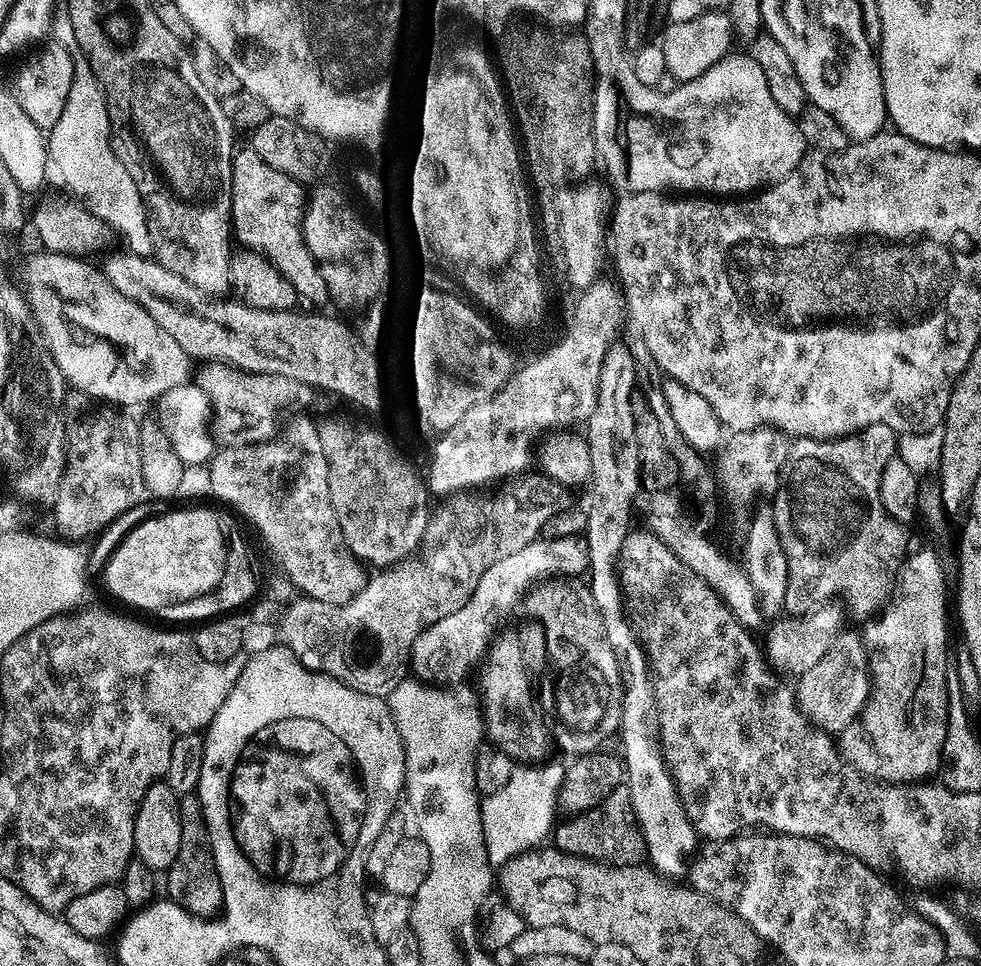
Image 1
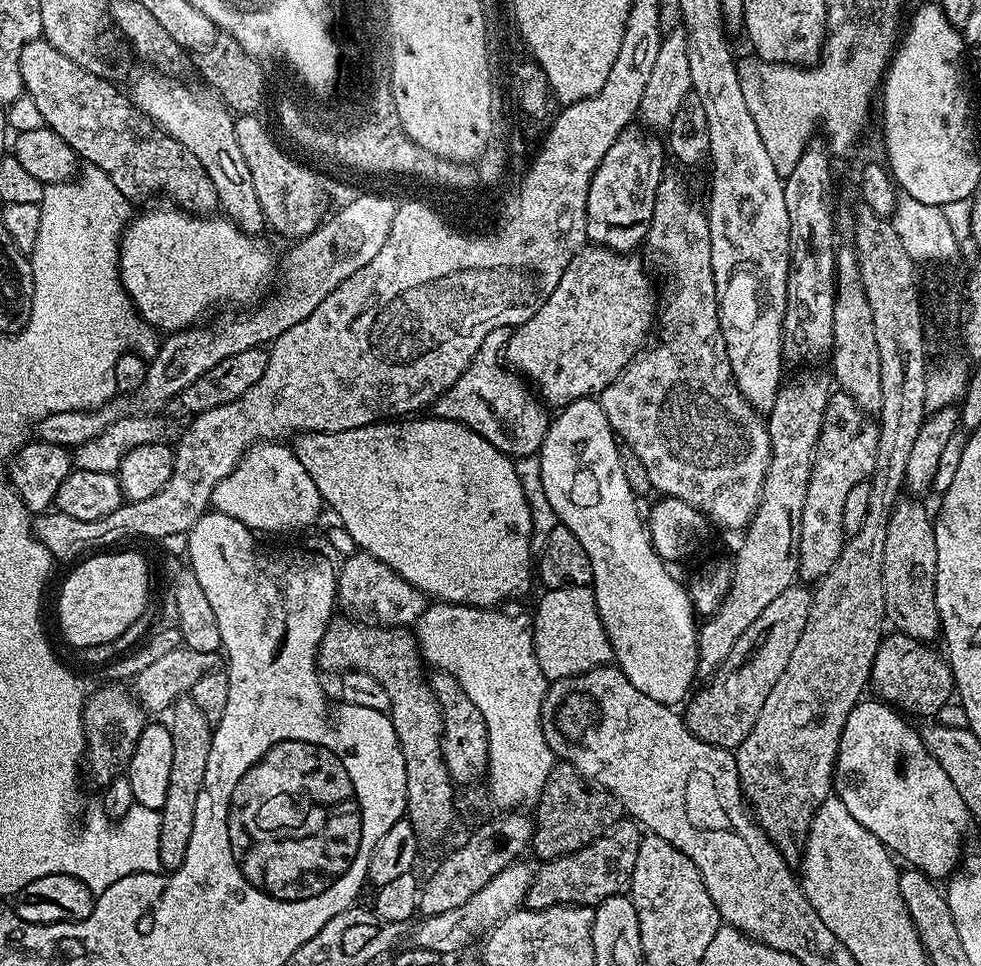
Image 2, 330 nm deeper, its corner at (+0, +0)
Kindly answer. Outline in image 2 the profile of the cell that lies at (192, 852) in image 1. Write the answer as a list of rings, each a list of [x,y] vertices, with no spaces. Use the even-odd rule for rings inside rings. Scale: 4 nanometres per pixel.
[[[183,695],[179,699],[176,700],[174,704],[172,704],[170,708],[170,715],[172,714],[172,720],[170,719],[170,723],[168,724],[168,729],[170,730],[170,734],[174,738],[174,758],[170,765],[170,786],[166,789],[166,802],[164,805],[160,807],[160,833],[158,834],[158,856],[160,858],[160,866],[161,869],[164,870],[174,870],[178,866],[182,866],[182,862],[186,858],[186,846],[190,846],[190,834],[192,833],[192,827],[194,826],[194,806],[198,802],[198,794],[202,790],[202,778],[206,778],[206,762],[210,762],[210,746],[212,745],[212,730],[213,724],[209,722],[204,714],[202,714],[202,710],[198,710],[198,706],[194,706],[194,702],[192,701],[191,695]]]

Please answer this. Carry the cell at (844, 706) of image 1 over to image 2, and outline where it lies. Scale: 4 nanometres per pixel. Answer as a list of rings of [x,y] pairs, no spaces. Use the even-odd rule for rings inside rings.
[[[898,631],[885,635],[881,640],[872,663],[870,684],[873,689],[876,687],[875,695],[879,699],[905,713],[913,712],[916,716],[928,718],[935,717],[936,712],[948,705],[954,696],[952,668],[947,659],[941,653],[939,656],[927,643],[903,636]]]

